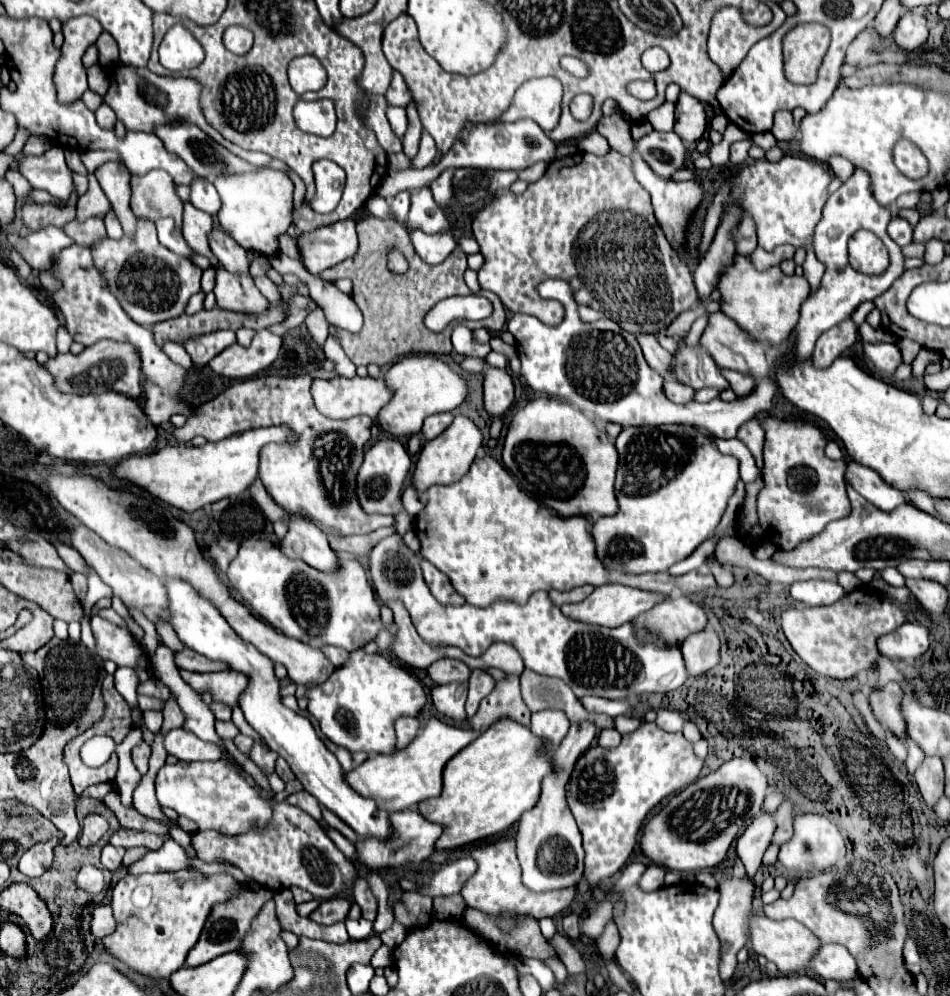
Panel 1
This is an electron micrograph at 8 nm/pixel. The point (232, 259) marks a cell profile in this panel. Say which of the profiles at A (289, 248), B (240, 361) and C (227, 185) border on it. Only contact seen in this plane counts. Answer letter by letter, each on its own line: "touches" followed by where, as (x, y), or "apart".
A: apart
B: apart
C: touches (231, 236)

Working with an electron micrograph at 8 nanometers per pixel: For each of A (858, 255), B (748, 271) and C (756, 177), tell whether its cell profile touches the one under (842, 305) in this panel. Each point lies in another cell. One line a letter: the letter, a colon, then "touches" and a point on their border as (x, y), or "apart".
A: touches (879, 240)
B: touches (799, 313)
C: touches (814, 250)

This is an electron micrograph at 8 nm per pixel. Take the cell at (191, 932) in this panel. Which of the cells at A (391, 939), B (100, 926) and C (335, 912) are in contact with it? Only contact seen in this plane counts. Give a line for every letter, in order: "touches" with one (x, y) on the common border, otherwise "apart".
A: apart
B: touches (115, 920)
C: apart

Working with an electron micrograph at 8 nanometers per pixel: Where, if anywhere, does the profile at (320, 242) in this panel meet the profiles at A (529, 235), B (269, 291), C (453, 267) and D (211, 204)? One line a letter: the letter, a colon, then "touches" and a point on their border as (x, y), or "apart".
A: apart
B: apart
C: touches (346, 258)
D: apart

